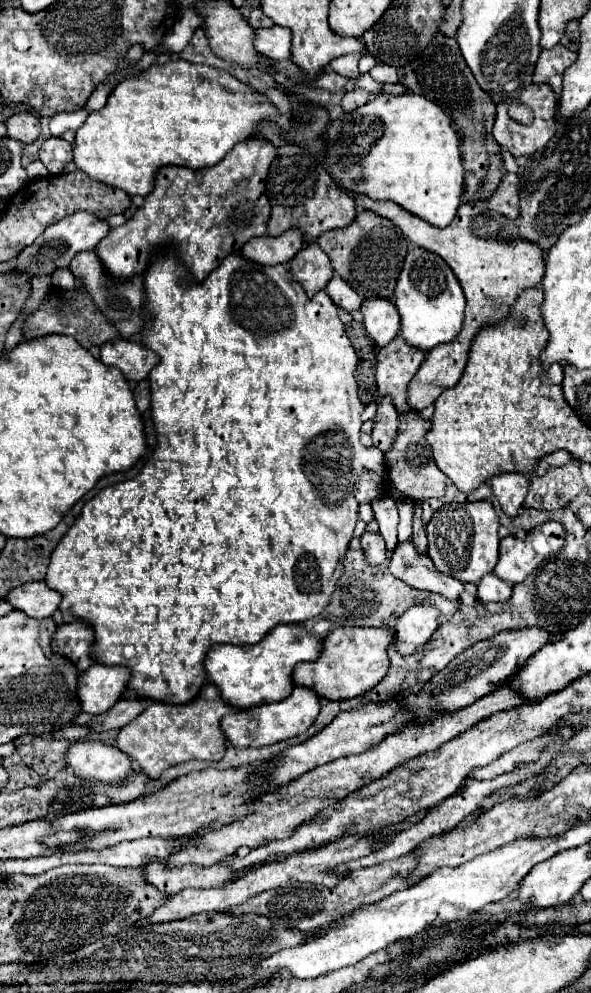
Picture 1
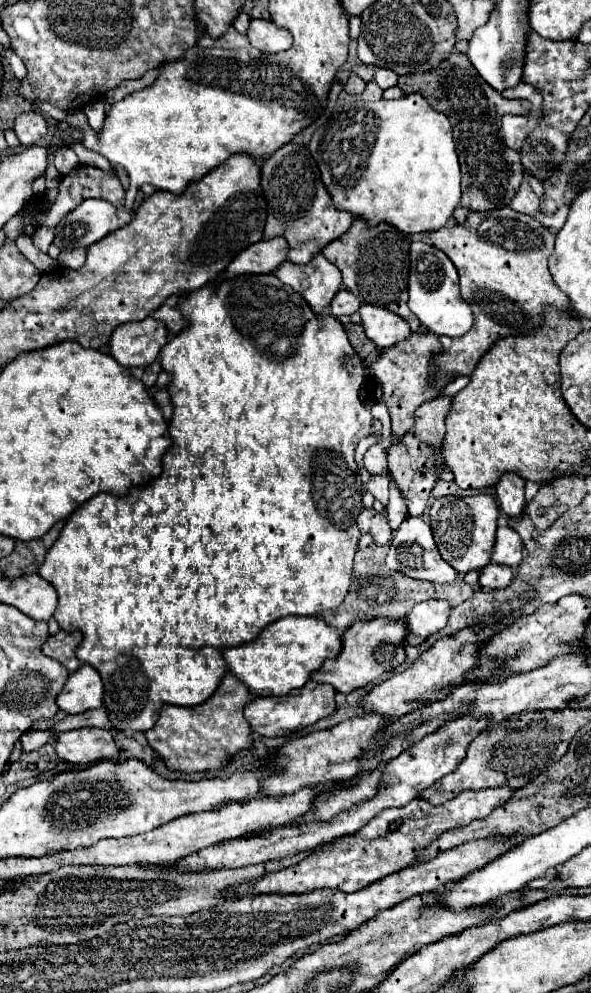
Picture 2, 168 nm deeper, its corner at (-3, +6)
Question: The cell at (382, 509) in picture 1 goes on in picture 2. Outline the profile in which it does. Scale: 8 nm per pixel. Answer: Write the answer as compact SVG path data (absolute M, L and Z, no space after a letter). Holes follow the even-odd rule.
M372 476L368 482L368 492L382 502L382 506L388 506L388 478L384 476Z

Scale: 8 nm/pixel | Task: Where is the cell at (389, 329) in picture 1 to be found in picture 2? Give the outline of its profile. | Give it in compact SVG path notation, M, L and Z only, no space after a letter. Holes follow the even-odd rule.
M362 304L360 316L362 316L366 336L380 348L394 346L396 342L408 338L408 334L410 334L408 322L404 318L400 318L398 314L386 310L384 306Z

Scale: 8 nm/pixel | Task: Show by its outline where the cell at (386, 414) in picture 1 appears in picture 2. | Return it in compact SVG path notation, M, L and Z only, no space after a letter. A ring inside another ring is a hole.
M411 432L407 433L404 438L392 436L392 442L390 442L386 454L388 454L388 468L390 468L398 488L402 490L402 496L408 502L410 514L412 516L422 514L428 504L430 490L436 484L436 464L443 464L443 458L436 458L432 447L420 442Z

